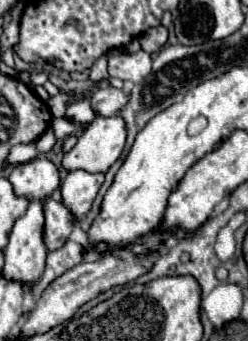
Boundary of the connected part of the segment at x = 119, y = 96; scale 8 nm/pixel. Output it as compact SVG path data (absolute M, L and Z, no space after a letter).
M113 86L97 88L89 98L91 108L97 116L115 116L121 110L121 106L125 106L127 100L129 96L123 90L117 90Z

